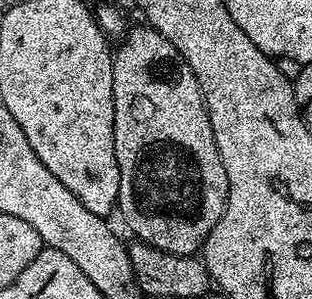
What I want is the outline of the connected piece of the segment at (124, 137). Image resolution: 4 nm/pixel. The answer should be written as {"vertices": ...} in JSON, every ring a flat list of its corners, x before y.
{"vertices":[[140,23,128,30,124,34,121,46,116,46,113,53,113,134,115,135,115,159,119,163,119,195,117,196,117,209,125,216,125,221,129,224,132,236,138,241,146,241,151,247,155,247,164,253,174,253,188,257,196,254,204,246,207,235,225,210,227,195,229,194,229,184,227,183,227,171,223,167,223,159,219,159,219,147,215,147,215,135,211,131,211,119,205,106,205,100,201,94,199,83,195,79,195,71,179,55,177,48,159,31,148,24]]}

